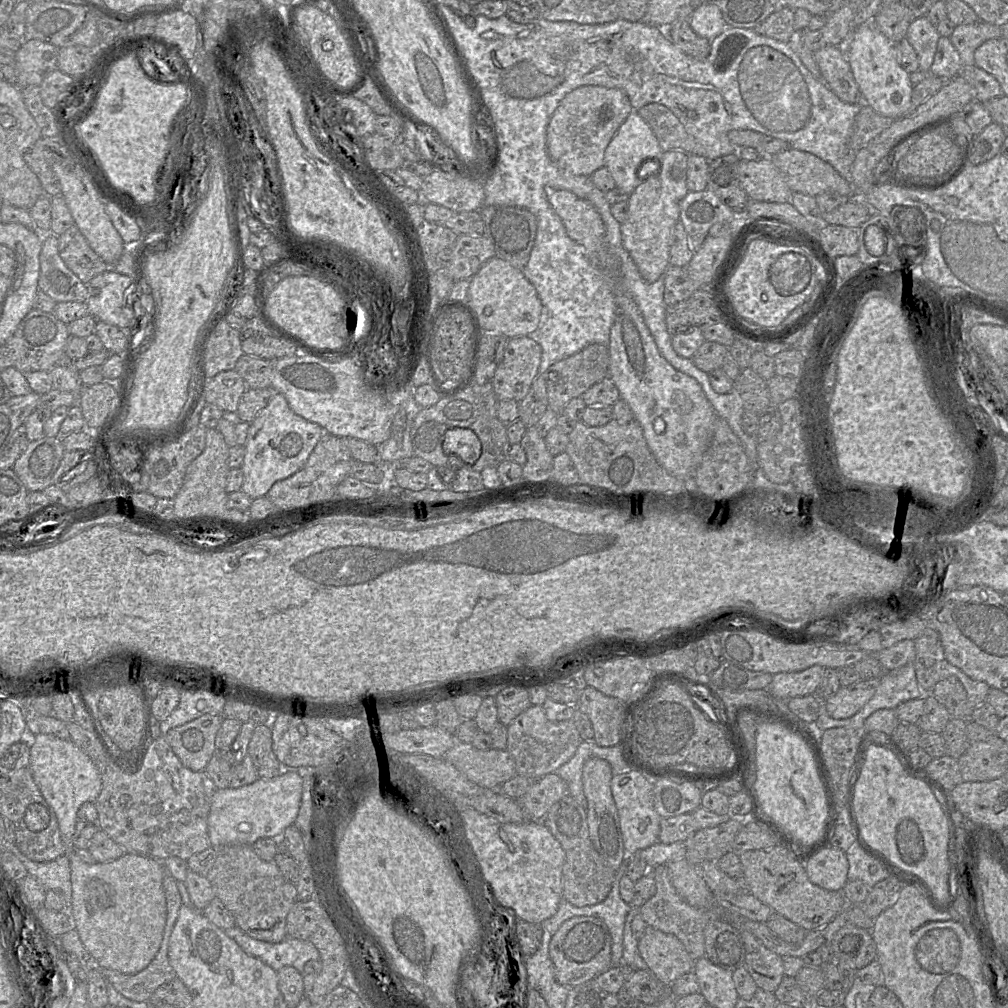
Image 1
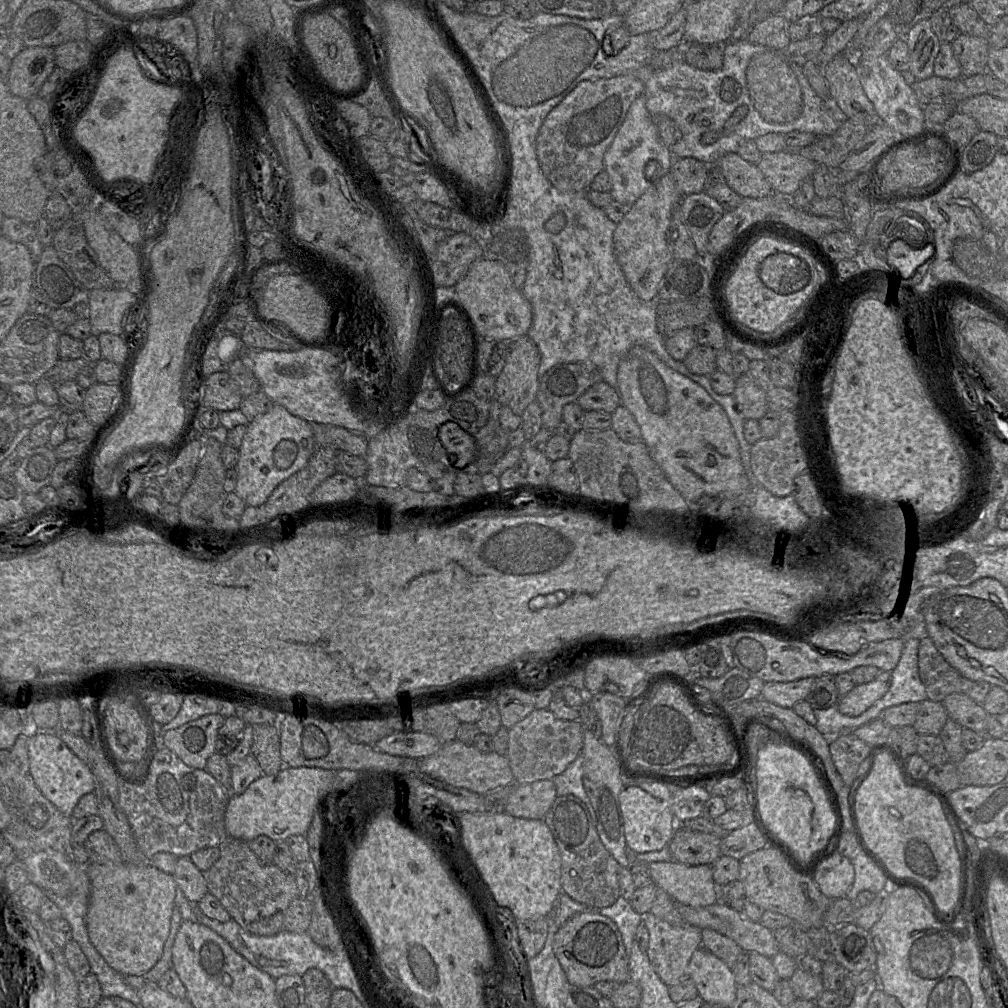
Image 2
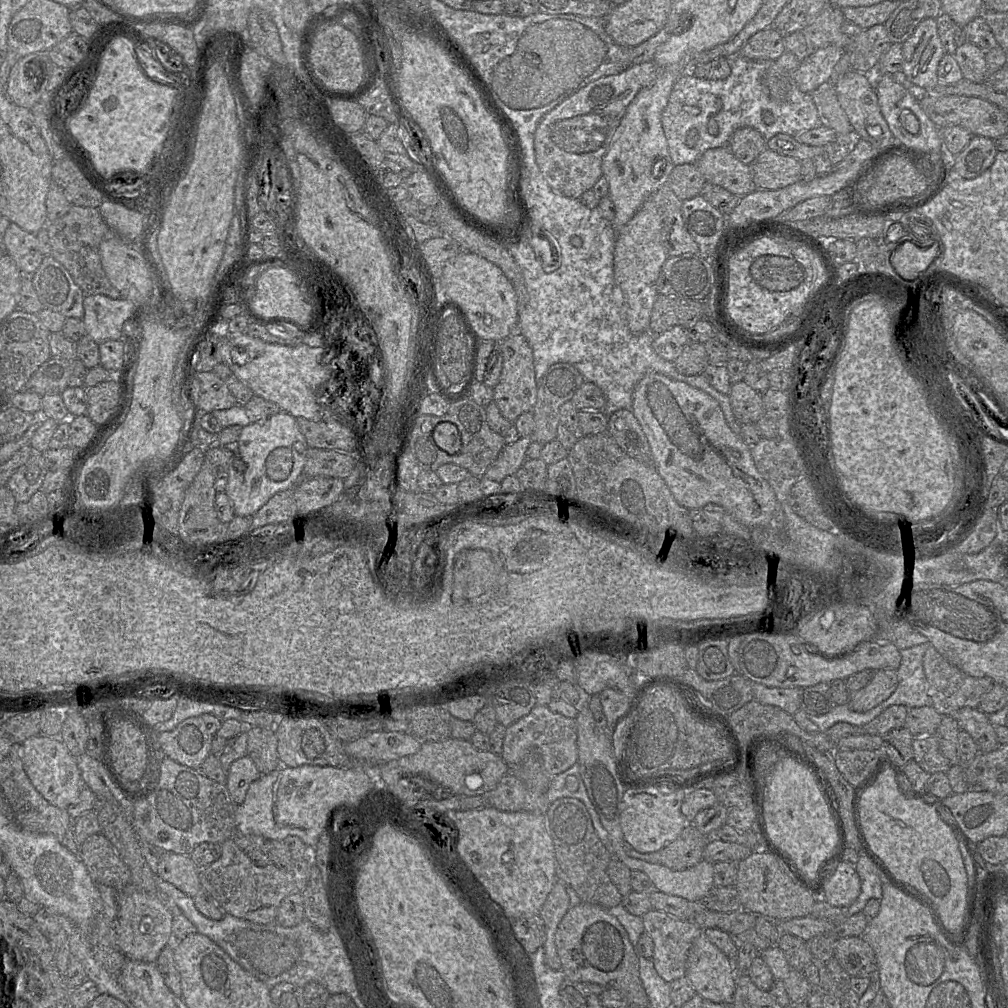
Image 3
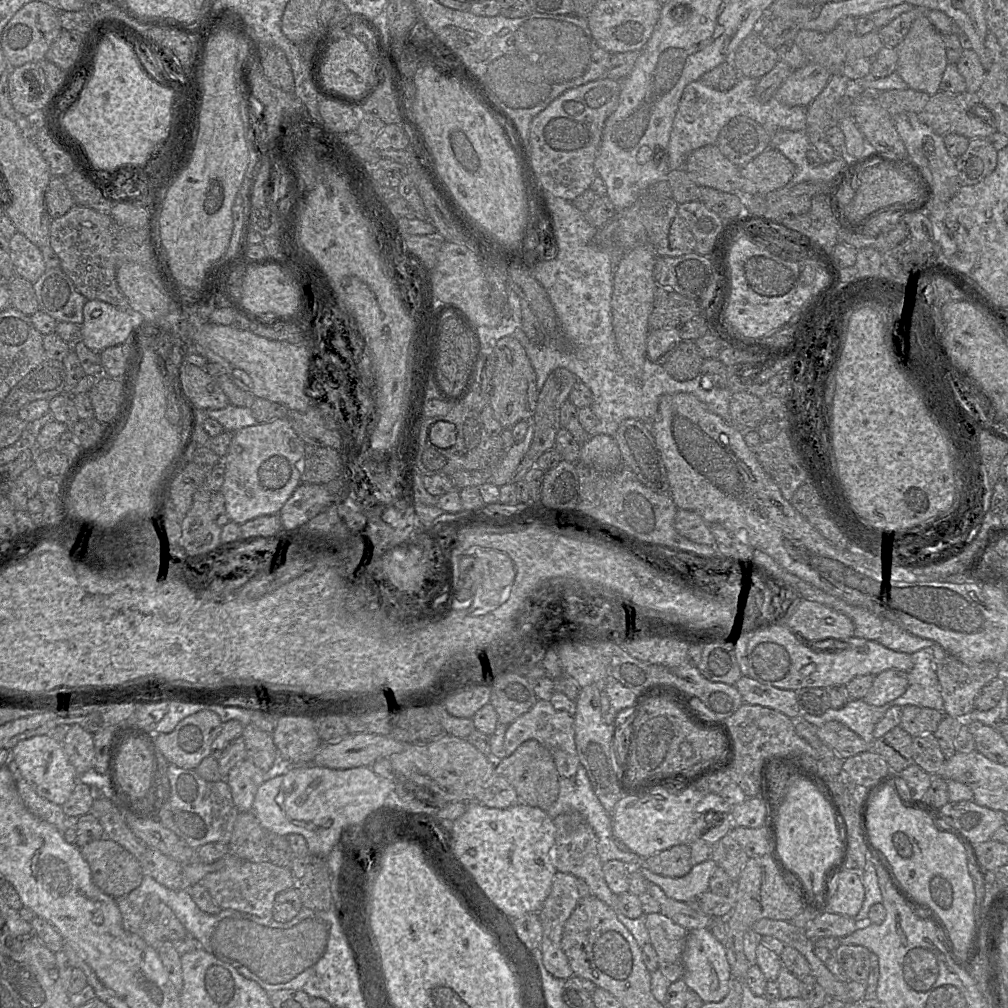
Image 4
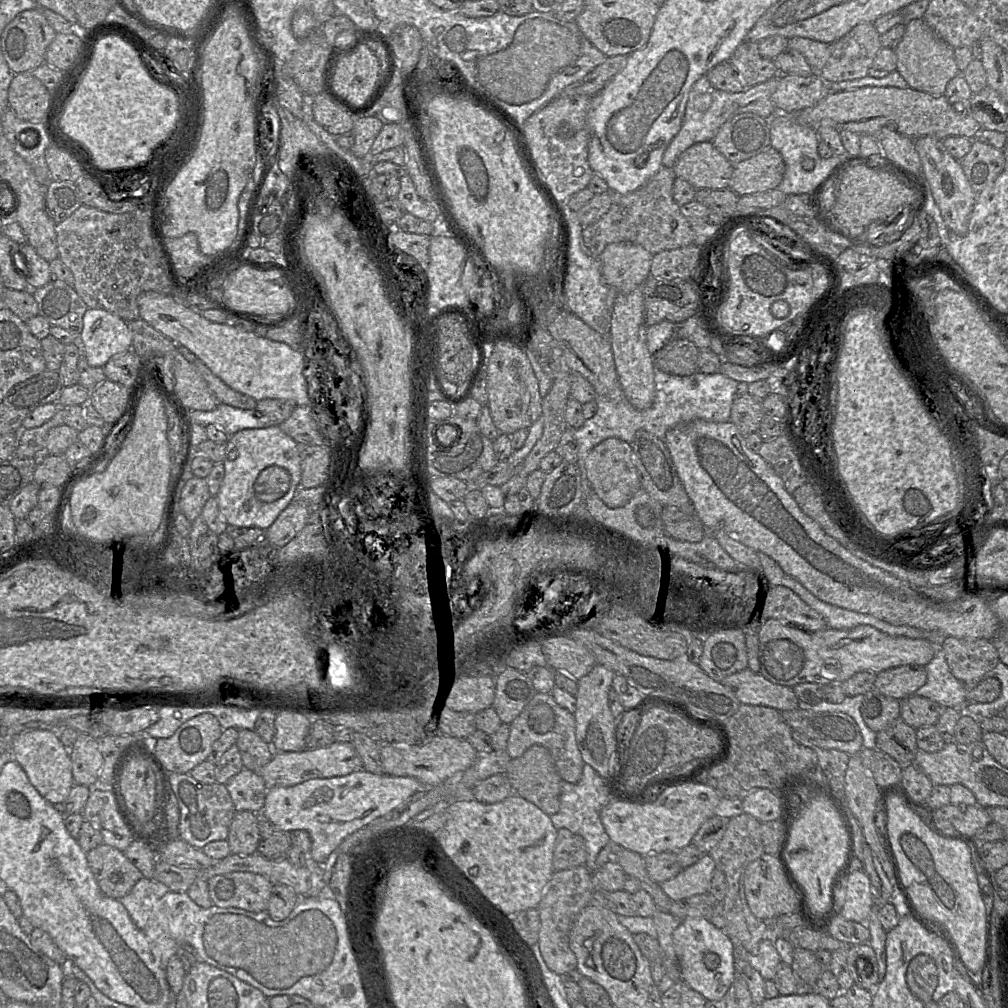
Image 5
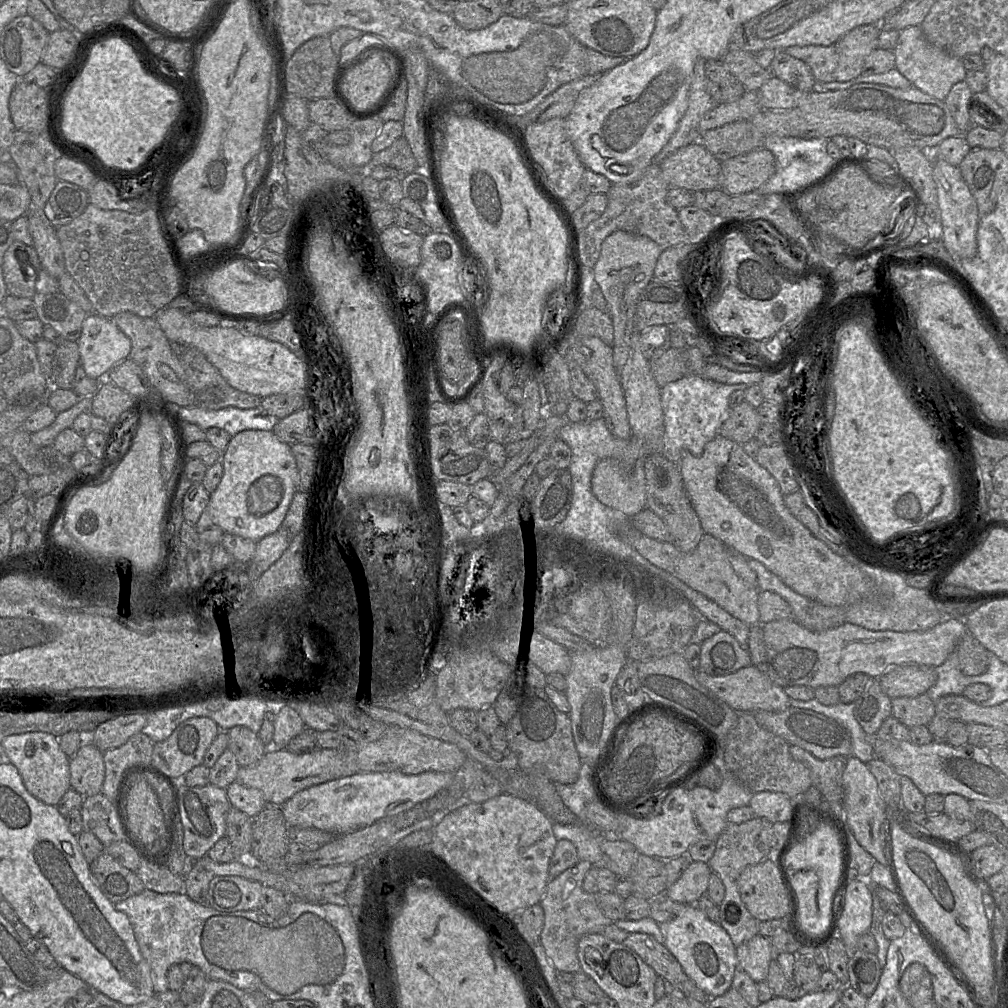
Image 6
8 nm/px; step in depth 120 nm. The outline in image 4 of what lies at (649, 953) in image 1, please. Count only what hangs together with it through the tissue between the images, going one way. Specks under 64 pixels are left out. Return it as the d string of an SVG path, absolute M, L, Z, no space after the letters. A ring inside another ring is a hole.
M662 913L645 915L650 943L658 956L658 970L672 982L684 974L683 952L688 930Z

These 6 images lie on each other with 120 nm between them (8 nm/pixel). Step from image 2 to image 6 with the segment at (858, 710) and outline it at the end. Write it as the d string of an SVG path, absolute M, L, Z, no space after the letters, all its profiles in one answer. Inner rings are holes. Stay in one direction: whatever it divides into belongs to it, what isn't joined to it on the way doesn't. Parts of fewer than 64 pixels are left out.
M919 664L891 666L879 678L882 691L891 699L925 694L937 681L935 667Z

